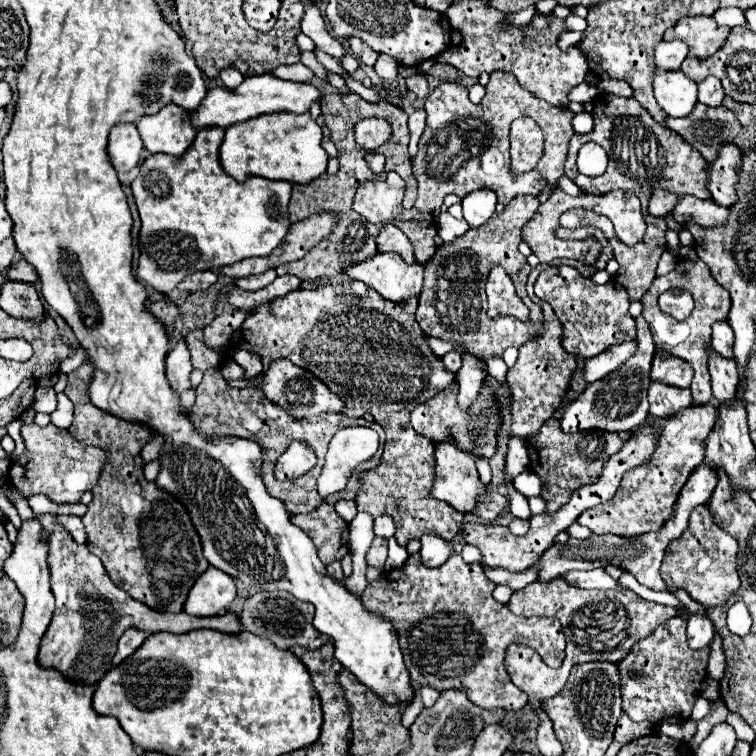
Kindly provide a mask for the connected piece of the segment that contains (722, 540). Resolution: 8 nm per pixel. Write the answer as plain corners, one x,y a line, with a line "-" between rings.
698,506
690,516
690,526
686,528
686,532
670,542
666,556
662,560
660,574
662,580
666,580
670,592
686,590
690,598
694,598
704,608
720,606
740,586
736,554
738,554
736,540
714,524
714,518
706,506

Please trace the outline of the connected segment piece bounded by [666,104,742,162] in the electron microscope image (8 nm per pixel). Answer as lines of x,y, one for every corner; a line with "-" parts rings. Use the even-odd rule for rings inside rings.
696,104
694,112
684,118
668,116
666,126
692,144
708,162
716,160
722,144
732,142
742,130
732,110
724,106
710,108
704,104

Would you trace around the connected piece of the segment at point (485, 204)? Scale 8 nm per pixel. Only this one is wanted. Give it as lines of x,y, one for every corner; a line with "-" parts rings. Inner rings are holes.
482,188
478,192
470,192
462,200
462,208
464,208
464,220
472,228
478,228
478,226
482,226
494,214
496,192
490,190
490,188

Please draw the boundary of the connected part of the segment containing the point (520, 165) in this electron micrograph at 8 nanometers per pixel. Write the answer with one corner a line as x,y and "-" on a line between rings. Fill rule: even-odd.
518,118
512,122
510,130
510,154
512,154
512,172
528,172
542,158
544,134
532,118

